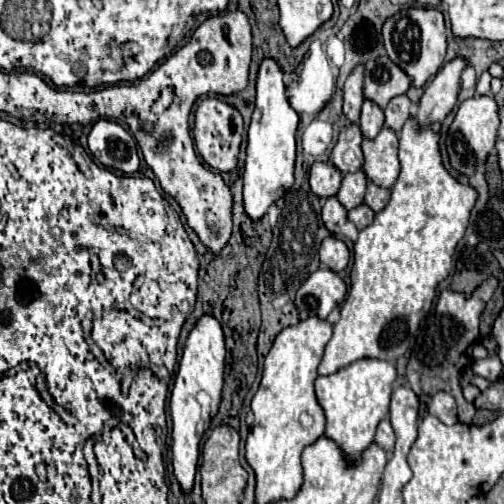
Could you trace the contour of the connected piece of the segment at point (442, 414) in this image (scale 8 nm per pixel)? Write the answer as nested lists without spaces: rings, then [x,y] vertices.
[[[437,393],[433,399],[431,399],[431,405],[429,405],[429,413],[437,419],[441,419],[445,425],[453,425],[457,423],[457,415],[455,415],[455,399],[453,395],[449,393]]]

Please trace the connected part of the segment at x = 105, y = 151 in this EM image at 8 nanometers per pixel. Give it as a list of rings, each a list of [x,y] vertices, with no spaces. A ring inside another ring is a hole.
[[[97,119],[87,139],[91,155],[105,167],[119,169],[123,173],[135,173],[139,169],[137,143],[119,123]]]

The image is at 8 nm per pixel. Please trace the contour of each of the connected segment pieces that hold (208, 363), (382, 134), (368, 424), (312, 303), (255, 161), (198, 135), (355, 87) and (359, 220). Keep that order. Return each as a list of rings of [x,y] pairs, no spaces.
[[[201,315],[193,329],[187,335],[185,347],[183,347],[183,357],[179,361],[179,371],[175,377],[175,385],[171,391],[171,419],[173,419],[173,469],[175,477],[181,483],[185,491],[191,491],[193,487],[193,477],[199,461],[199,443],[201,443],[201,433],[199,433],[199,423],[203,415],[203,407],[199,403],[199,395],[207,393],[215,409],[219,407],[221,399],[221,387],[223,387],[223,373],[225,373],[225,337],[223,337],[223,327],[213,315]]]
[[[383,127],[375,139],[363,139],[361,143],[365,165],[363,173],[377,187],[391,189],[399,175],[397,159],[397,137],[389,127]]]
[[[361,359],[333,375],[317,377],[315,393],[327,419],[325,435],[341,447],[347,465],[359,465],[361,453],[365,453],[365,449],[369,449],[373,443],[381,417],[387,417],[389,413],[389,399],[395,377],[395,365],[381,359]]]
[[[319,267],[309,279],[299,287],[295,297],[295,307],[299,311],[299,319],[319,317],[327,319],[331,309],[339,307],[345,299],[347,287],[345,281],[331,269]]]
[[[271,57],[263,59],[257,75],[257,99],[251,125],[247,131],[247,157],[243,173],[243,201],[247,215],[257,221],[261,219],[269,205],[275,203],[293,185],[293,165],[295,165],[295,133],[299,127],[299,115],[289,105],[283,71],[279,63]]]
[[[207,97],[199,103],[195,111],[195,127],[193,139],[199,155],[217,171],[231,171],[239,159],[239,145],[245,134],[244,122],[241,113],[231,107],[229,103],[221,101],[219,97]]]
[[[357,65],[357,69],[347,77],[343,87],[343,115],[351,121],[359,121],[363,105],[363,65]]]
[[[359,205],[359,207],[349,211],[349,221],[355,223],[355,227],[361,231],[361,229],[365,229],[365,227],[369,227],[373,223],[373,215],[375,213],[367,205]]]

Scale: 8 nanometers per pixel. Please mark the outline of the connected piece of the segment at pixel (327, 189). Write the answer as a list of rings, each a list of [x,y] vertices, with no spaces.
[[[313,163],[311,171],[309,171],[309,183],[311,183],[311,191],[317,193],[317,197],[321,199],[329,199],[335,197],[339,191],[343,175],[331,165],[331,163]]]

